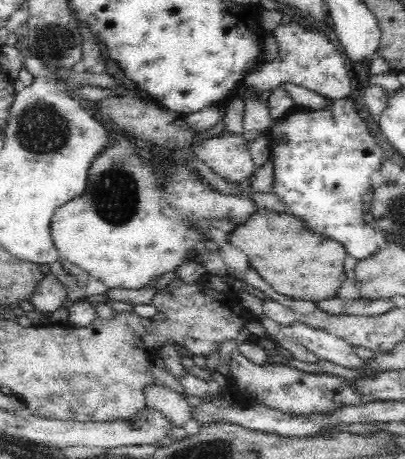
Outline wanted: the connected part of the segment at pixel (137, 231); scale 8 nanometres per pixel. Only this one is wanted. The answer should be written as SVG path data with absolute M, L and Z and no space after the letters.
M97 110L91 114L111 130L111 142L89 167L87 190L54 212L51 232L60 258L79 266L108 289L140 289L165 273L175 274L191 251L212 240L209 230L204 231L209 221L231 217L235 224L245 224L256 211L249 196L223 196L203 183L183 154L161 157L154 152L159 148L115 128Z

